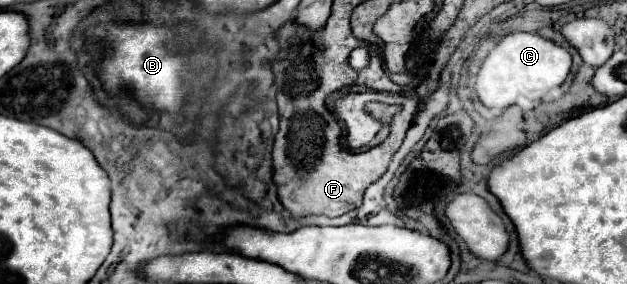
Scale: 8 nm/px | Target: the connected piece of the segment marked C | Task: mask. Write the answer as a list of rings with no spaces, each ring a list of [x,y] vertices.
[[[508,33],[484,59],[476,77],[476,95],[486,107],[506,109],[518,97],[538,101],[552,87],[560,87],[570,73],[572,57],[564,47],[536,35],[536,33]]]

